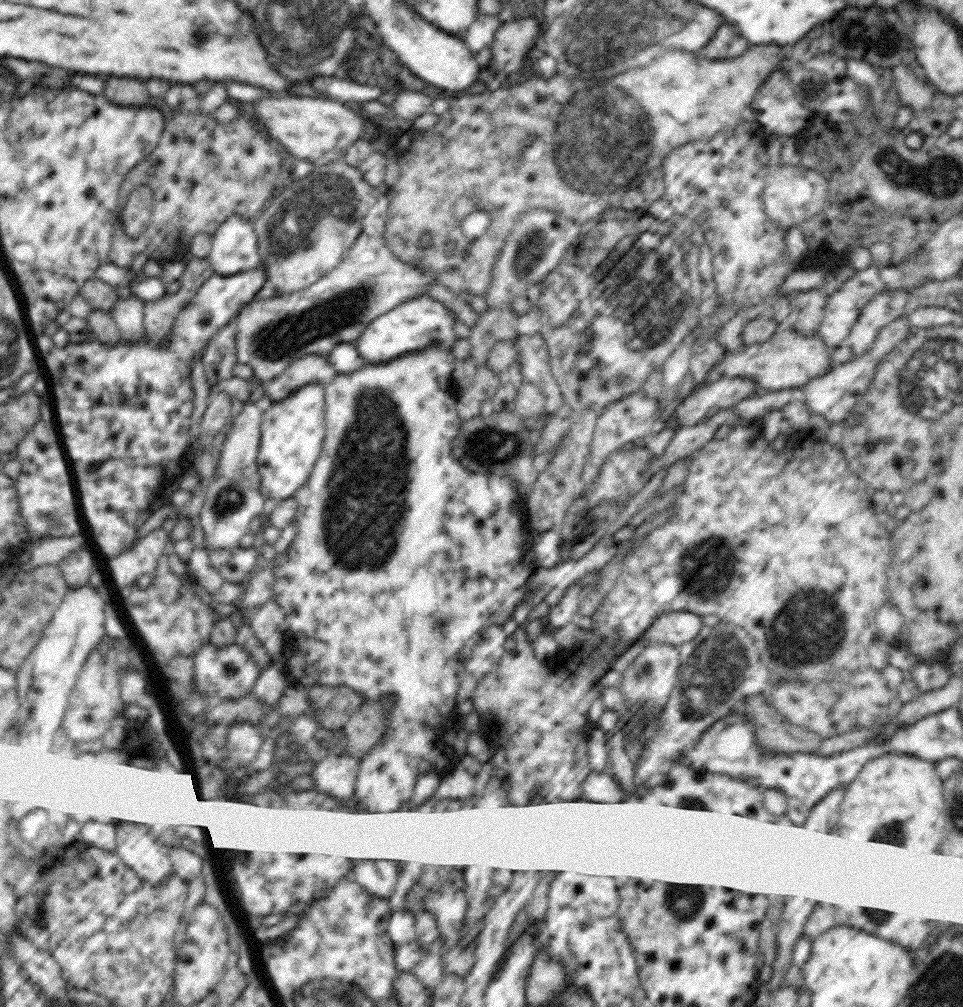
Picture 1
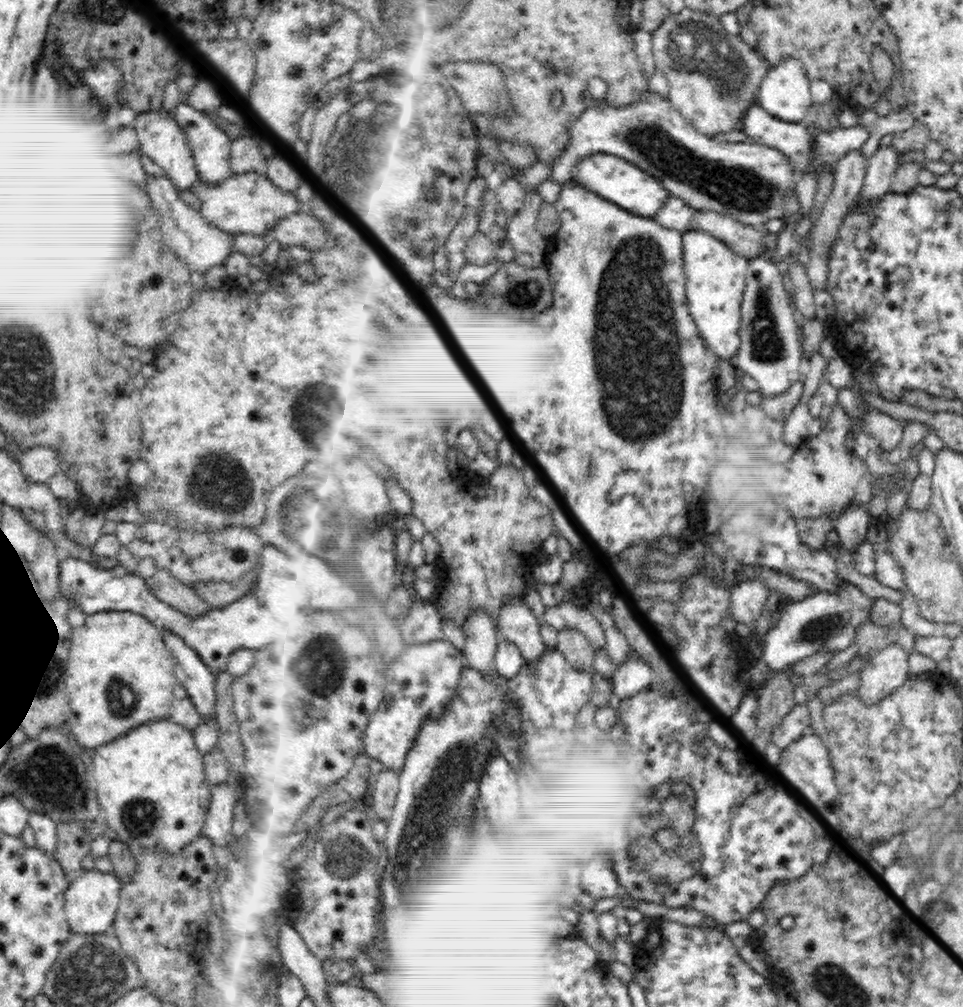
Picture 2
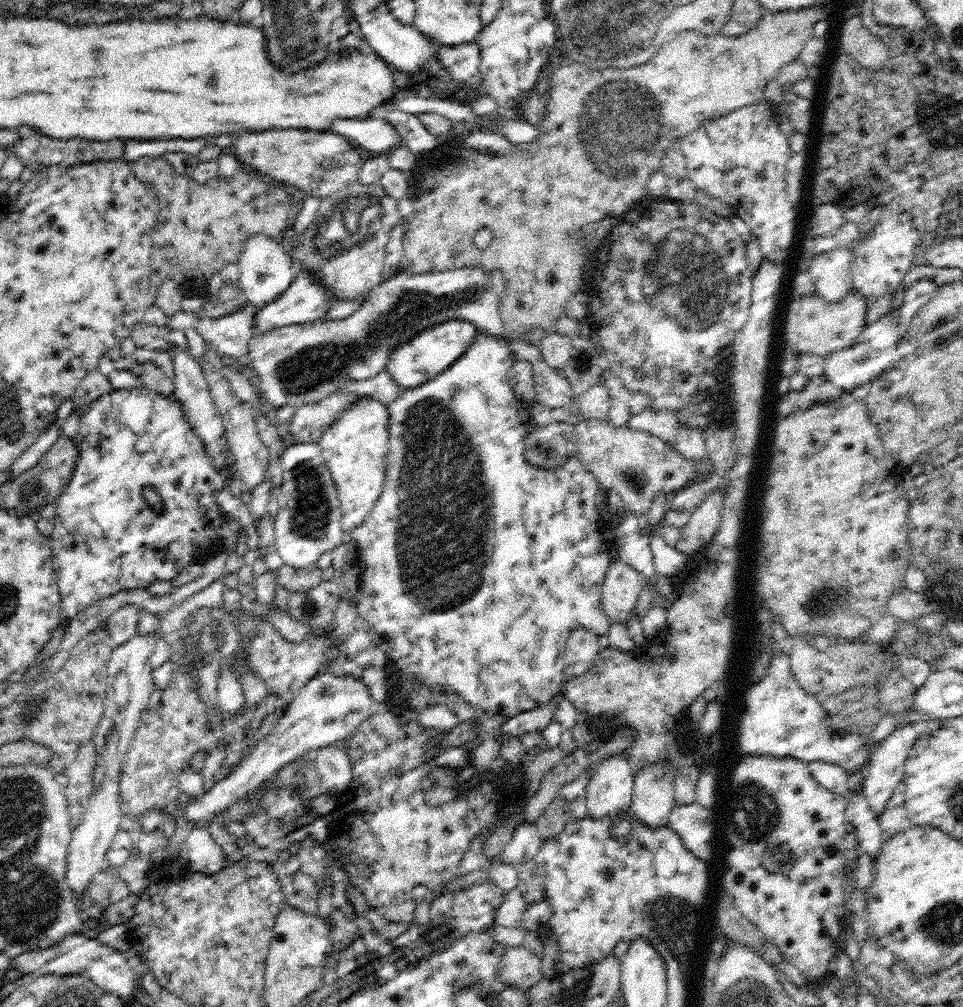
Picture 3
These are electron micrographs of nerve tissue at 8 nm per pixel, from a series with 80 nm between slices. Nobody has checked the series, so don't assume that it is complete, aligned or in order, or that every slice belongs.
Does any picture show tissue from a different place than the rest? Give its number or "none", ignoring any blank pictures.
none

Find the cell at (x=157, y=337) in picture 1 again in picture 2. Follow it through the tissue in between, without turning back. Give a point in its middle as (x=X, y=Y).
(x=851, y=170)

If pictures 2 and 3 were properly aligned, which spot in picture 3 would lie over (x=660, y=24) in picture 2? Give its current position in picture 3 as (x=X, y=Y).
(x=385, y=199)

